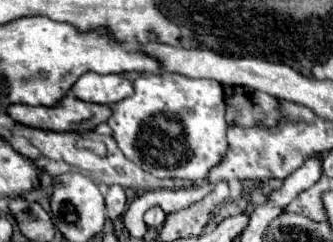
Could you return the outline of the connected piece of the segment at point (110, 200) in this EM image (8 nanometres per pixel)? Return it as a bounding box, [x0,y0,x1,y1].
[105,185,127,221]

